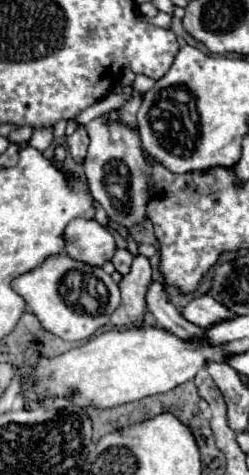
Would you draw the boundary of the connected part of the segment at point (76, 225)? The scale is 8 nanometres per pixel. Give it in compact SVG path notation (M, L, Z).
M76 217L64 229L64 251L84 263L102 267L116 249L114 235L94 219Z

